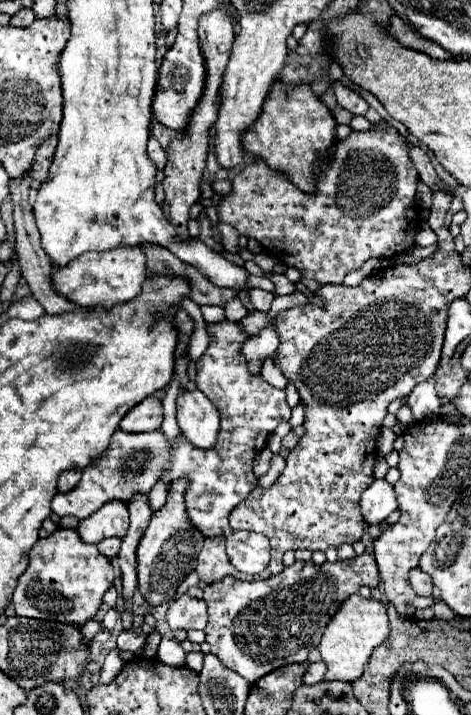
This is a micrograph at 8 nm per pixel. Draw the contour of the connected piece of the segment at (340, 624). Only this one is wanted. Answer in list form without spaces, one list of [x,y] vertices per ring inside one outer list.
[[[352,595],[348,601],[344,601],[344,605],[332,617],[332,621],[328,623],[328,627],[322,635],[322,641],[318,645],[322,661],[328,667],[324,679],[326,681],[348,681],[348,683],[352,683],[358,677],[362,677],[372,651],[382,641],[386,641],[388,635],[390,635],[390,627],[388,627],[386,607],[376,599],[364,599],[360,595]]]

